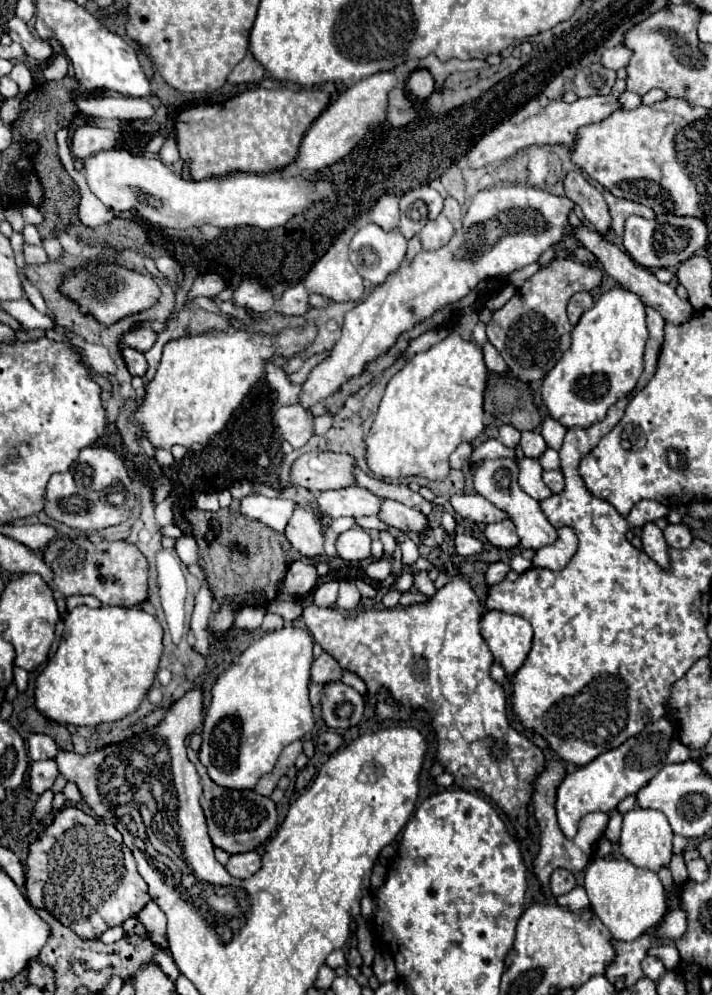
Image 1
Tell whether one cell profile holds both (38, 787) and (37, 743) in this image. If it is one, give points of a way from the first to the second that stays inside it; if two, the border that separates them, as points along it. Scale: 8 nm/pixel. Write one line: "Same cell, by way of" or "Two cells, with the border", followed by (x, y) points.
Two cells, with the border (31, 761), (42, 762), (42, 760), (55, 760)

